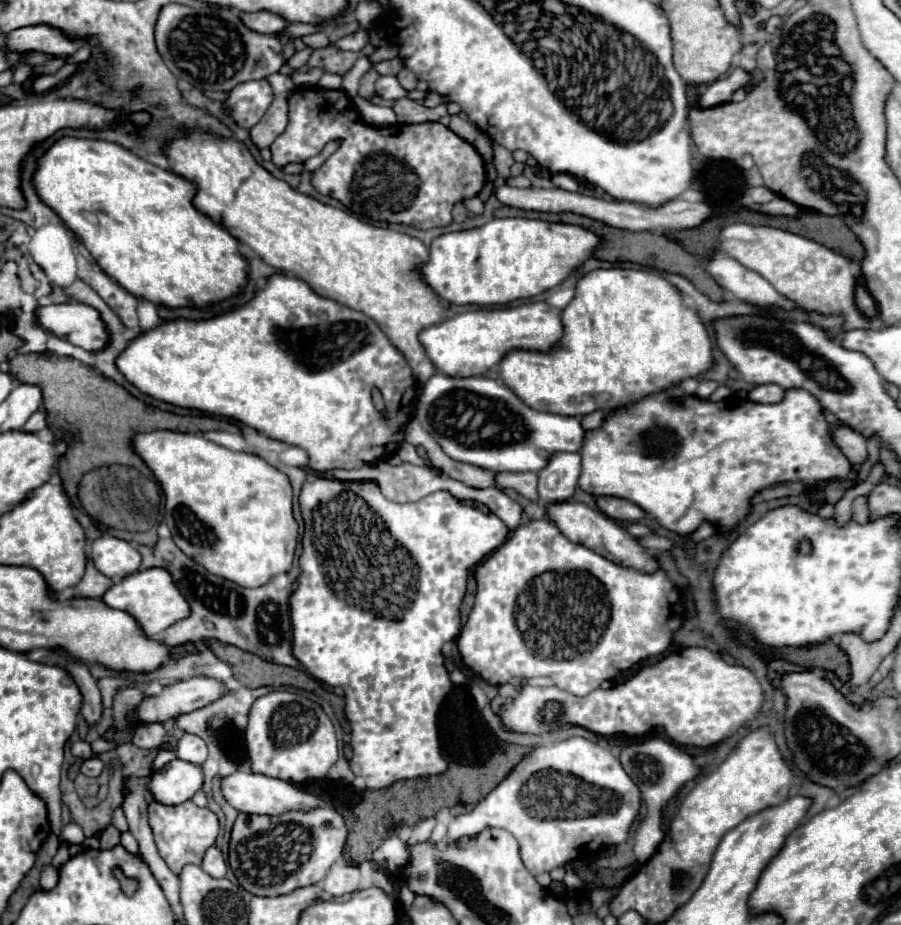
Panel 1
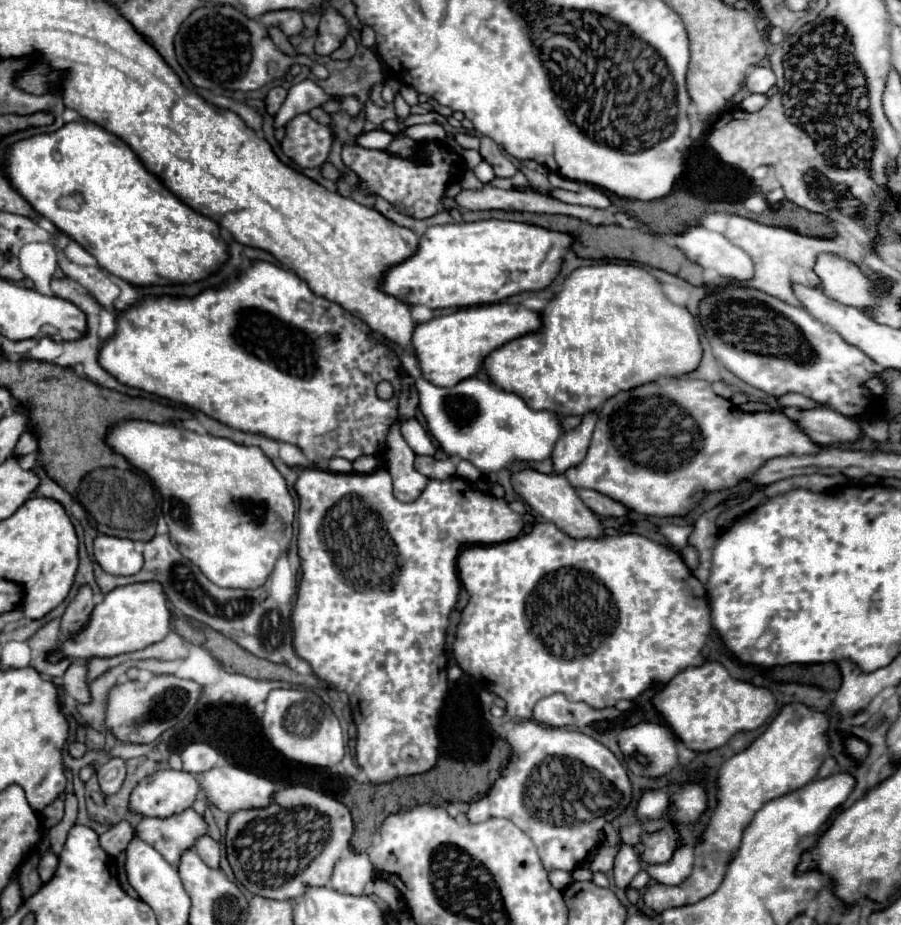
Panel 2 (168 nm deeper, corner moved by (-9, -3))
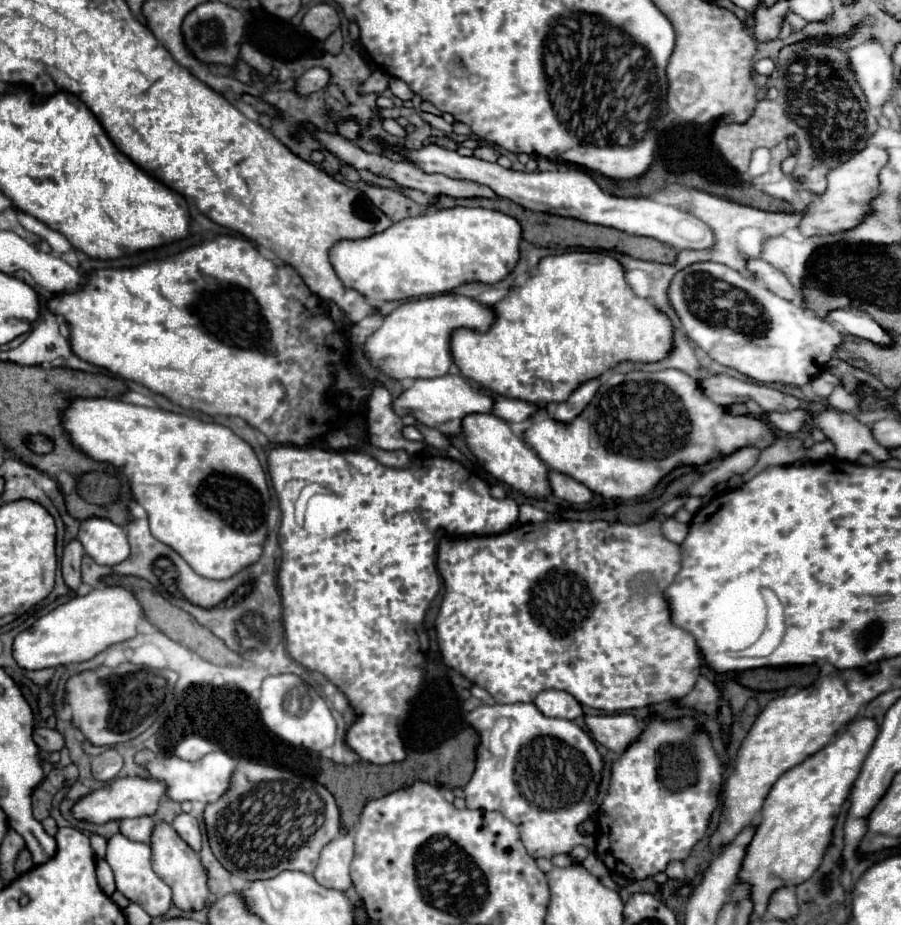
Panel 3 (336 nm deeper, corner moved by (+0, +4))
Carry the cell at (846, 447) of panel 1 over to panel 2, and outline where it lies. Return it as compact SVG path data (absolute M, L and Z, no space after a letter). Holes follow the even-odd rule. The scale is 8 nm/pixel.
M783 408L783 412L791 420L797 420L801 430L807 432L809 438L821 446L851 444L857 442L863 434L861 424L857 420L845 418L829 408L815 408L815 410Z

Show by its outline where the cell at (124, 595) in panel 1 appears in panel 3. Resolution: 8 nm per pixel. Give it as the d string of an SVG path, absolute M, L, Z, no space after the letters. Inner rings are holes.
M100 587L84 597L72 597L68 603L38 617L30 629L14 637L12 657L22 669L28 671L82 663L114 643L132 639L136 635L136 623L142 619L142 607L128 589Z

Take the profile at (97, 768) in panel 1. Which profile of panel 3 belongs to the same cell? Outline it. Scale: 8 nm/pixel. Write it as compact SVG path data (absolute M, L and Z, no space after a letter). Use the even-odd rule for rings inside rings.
M106 749L92 759L92 775L98 781L112 781L122 769L122 757L116 749Z

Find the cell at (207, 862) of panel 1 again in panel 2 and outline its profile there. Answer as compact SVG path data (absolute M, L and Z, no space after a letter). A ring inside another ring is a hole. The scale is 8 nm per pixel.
M203 836L197 840L195 844L195 852L199 854L199 858L211 866L211 868L219 868L219 862L221 862L221 848L219 844L211 838L211 836Z

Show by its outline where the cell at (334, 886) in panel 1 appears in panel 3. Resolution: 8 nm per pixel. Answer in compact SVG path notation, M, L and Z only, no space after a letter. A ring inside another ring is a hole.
M344 833L332 839L320 853L318 867L312 877L326 889L346 891L352 887L350 863L354 855L354 839L350 833Z

